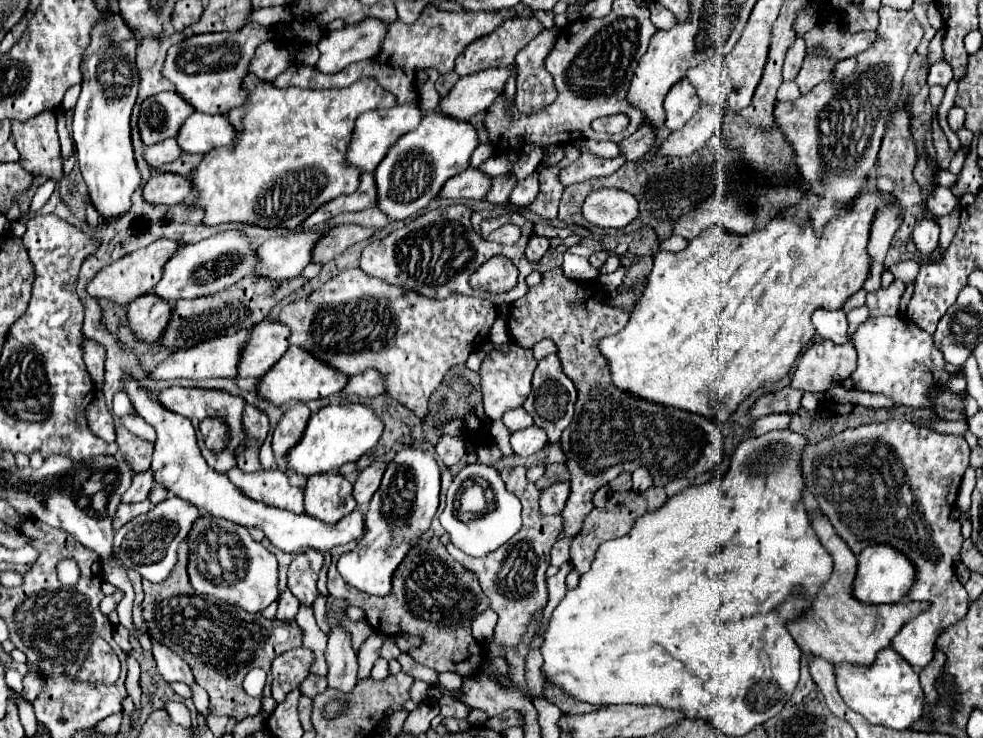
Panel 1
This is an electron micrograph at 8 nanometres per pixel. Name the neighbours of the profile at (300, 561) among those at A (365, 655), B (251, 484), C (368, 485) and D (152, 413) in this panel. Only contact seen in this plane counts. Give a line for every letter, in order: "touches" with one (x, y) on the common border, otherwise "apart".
A: apart
B: apart
C: apart
D: touches (310, 548)

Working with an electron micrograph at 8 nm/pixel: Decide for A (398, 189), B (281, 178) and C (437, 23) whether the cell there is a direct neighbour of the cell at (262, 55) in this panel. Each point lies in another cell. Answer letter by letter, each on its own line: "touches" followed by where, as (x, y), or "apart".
A: apart
B: touches (258, 78)
C: touches (282, 72)

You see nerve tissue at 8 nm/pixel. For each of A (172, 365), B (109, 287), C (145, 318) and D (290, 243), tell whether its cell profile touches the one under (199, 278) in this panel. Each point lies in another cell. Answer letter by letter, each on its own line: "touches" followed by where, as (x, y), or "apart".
A: apart
B: touches (162, 267)
C: touches (161, 299)
D: touches (256, 260)

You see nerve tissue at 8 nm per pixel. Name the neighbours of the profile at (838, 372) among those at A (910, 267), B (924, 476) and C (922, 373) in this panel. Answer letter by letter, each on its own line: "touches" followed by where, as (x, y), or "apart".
A: apart
B: apart
C: touches (854, 346)

